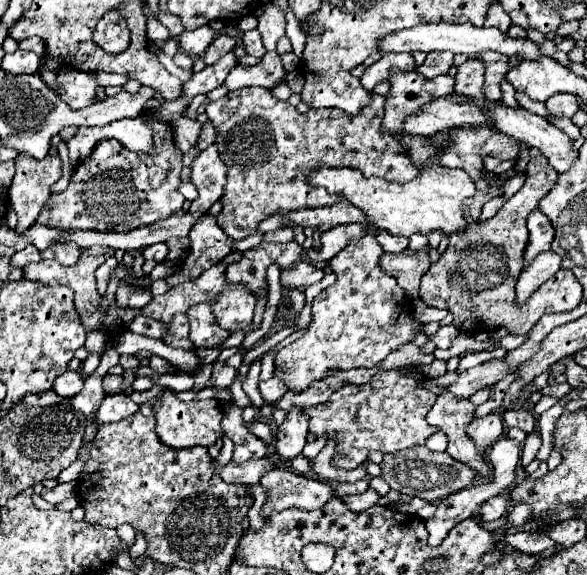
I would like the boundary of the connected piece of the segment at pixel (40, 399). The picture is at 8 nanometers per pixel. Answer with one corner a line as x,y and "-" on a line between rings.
48,390
48,392
42,392
42,394
24,396
24,402
32,404
32,406
52,406
52,404
60,404
60,402
66,402
66,400
68,398
58,396
54,390

